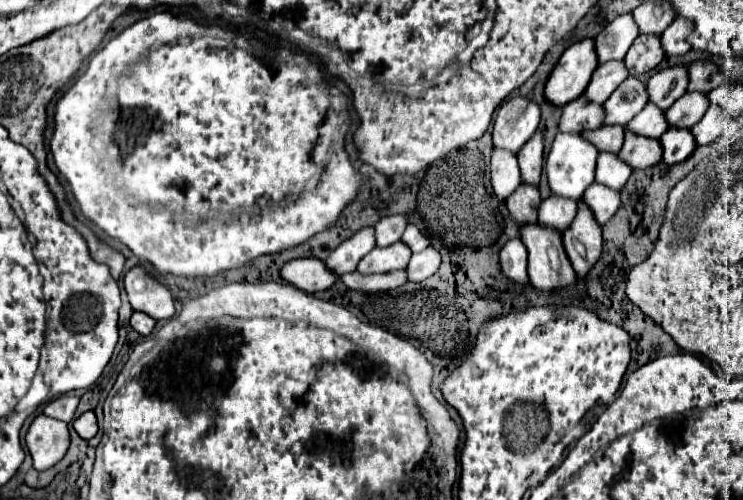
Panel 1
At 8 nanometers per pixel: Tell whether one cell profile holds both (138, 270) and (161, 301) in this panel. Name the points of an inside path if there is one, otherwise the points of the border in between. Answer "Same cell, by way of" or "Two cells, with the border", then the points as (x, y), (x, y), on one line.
Same cell, by way of (151, 285)

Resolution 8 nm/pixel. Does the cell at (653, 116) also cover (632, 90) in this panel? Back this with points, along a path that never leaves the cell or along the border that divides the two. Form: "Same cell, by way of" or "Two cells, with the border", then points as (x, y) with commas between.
Two cells, with the border (628, 126), (629, 121), (632, 121), (633, 117), (636, 117), (640, 112), (642, 112), (642, 110), (647, 106), (647, 103), (650, 102)

